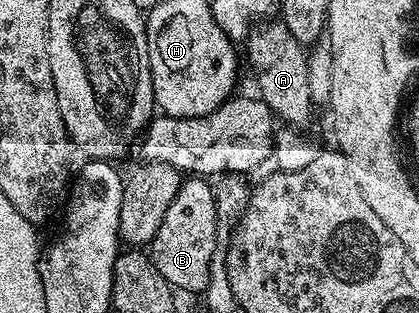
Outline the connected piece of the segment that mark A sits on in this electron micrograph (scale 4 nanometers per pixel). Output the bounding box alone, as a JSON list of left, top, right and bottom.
[247,21,313,129]

